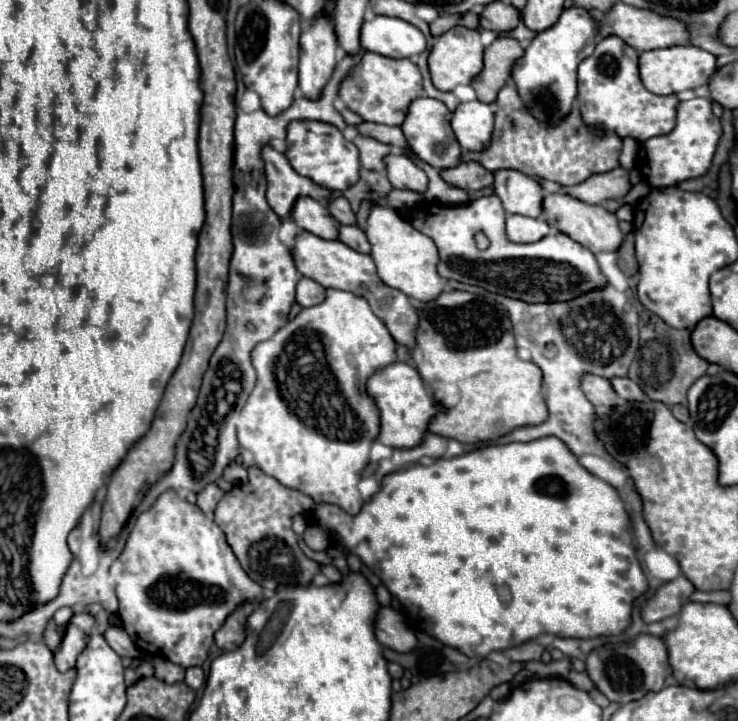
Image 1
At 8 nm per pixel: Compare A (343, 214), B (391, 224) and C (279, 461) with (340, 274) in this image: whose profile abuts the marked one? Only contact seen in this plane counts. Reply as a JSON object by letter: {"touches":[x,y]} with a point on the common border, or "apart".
{"A":"apart","B":{"touches":[386,283]},"C":{"touches":[370,308]}}

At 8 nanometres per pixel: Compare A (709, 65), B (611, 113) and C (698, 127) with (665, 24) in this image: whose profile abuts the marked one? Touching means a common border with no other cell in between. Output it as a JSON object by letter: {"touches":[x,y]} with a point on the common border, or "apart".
{"A":{"touches":[664,47]},"B":{"touches":[622,39]},"C":"apart"}

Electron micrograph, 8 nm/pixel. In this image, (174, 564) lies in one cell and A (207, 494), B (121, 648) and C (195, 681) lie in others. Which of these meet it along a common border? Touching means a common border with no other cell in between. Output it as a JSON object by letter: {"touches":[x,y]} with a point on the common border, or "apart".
{"A":{"touches":[203,511]},"B":{"touches":[131,639]},"C":{"touches":[193,666]}}

